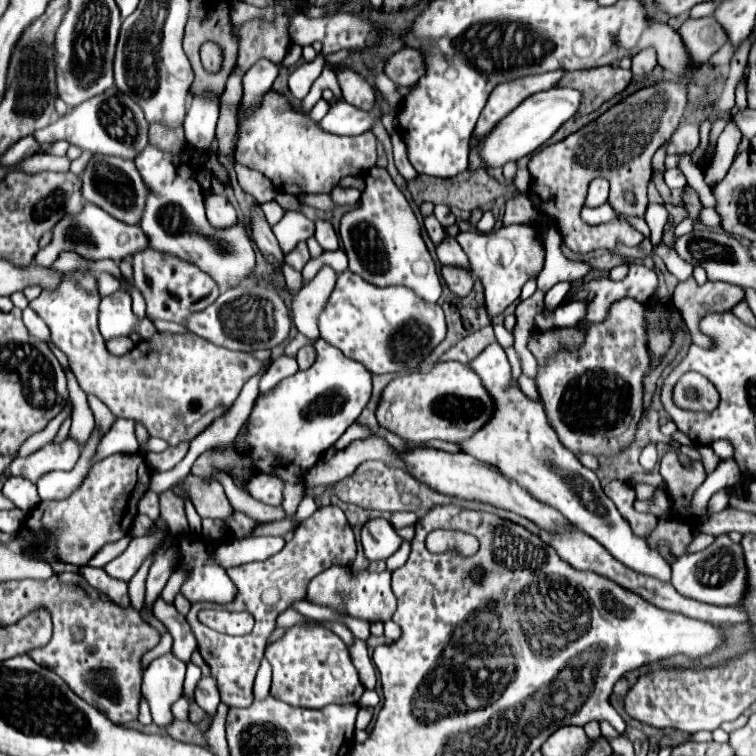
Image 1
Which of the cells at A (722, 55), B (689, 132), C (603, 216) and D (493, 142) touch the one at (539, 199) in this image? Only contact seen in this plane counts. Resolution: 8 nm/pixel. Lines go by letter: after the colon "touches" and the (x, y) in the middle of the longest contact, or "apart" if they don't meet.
A: touches (716, 51)
B: touches (674, 131)
C: touches (590, 223)
D: touches (536, 151)

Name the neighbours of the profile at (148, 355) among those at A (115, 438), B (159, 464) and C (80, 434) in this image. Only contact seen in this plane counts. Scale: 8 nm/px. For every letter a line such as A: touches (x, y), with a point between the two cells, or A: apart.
A: touches (126, 418)
B: touches (178, 443)
C: touches (77, 382)

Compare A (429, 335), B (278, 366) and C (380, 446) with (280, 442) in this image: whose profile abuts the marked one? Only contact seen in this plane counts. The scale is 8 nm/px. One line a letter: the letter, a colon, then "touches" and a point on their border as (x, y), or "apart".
A: touches (346, 355)
B: touches (281, 380)
C: touches (307, 472)

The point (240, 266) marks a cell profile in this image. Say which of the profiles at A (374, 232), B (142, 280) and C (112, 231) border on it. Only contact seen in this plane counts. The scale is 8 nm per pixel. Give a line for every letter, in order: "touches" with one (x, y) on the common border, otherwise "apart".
A: apart
B: touches (189, 263)
C: touches (144, 234)

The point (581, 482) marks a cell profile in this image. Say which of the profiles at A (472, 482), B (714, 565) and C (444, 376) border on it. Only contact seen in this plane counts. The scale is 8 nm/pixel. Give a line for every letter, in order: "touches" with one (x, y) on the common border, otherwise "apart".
A: touches (520, 485)
B: touches (670, 573)
C: touches (489, 395)

